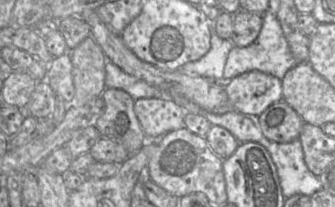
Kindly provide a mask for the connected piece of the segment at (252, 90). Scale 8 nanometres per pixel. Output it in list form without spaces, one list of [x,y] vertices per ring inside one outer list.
[[[253,70],[229,80],[225,87],[232,109],[259,116],[270,105],[283,100],[282,80]]]

